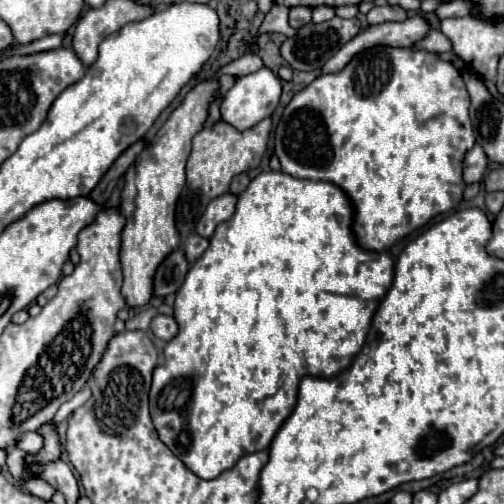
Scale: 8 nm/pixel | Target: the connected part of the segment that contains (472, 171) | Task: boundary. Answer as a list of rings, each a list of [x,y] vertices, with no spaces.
[[[475,145],[471,151],[467,151],[463,161],[463,179],[465,183],[479,183],[483,179],[483,173],[487,169],[487,155],[481,145]]]

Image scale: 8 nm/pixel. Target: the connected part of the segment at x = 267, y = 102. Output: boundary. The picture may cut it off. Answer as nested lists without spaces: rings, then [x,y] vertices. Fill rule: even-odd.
[[[261,67],[259,71],[237,79],[221,103],[221,117],[235,129],[245,131],[269,117],[279,105],[279,99],[279,77],[269,67]]]

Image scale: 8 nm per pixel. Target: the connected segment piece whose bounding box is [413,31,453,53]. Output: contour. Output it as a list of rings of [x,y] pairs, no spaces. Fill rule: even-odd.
[[[441,31],[429,33],[429,37],[425,41],[421,41],[421,45],[413,45],[413,47],[415,49],[427,49],[427,51],[433,51],[433,53],[445,53],[445,51],[453,49],[451,41]]]

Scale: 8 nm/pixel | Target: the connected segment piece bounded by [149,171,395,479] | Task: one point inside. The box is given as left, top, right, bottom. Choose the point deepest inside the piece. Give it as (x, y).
(284, 290)

